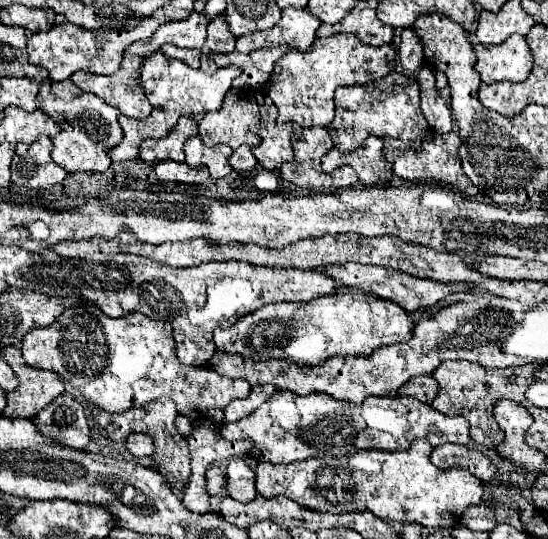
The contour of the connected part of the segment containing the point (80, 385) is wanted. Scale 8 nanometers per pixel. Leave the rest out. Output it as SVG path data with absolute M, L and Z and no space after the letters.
M89 301L79 303L77 307L71 307L69 311L63 311L57 323L53 323L53 327L33 329L29 335L25 335L21 353L27 365L57 373L67 385L79 391L87 403L107 413L123 413L127 409L143 407L155 399L167 397L175 401L179 415L185 415L197 421L207 415L209 407L225 409L233 399L245 399L245 395L249 395L249 389L251 389L251 385L243 383L243 379L229 379L207 367L183 365L177 359L171 325L167 321L155 321L139 313L129 313L125 317L111 319L95 303L89 303Z

